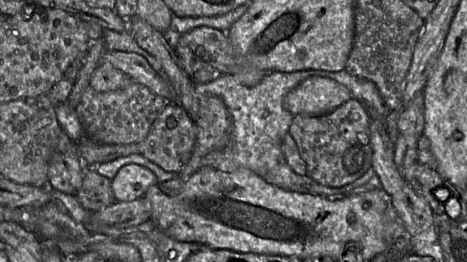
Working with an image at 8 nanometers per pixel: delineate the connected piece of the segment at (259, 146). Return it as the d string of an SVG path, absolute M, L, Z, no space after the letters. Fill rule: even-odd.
M300 70L295 72L267 72L262 80L253 87L239 83L233 75L219 74L212 81L195 84L200 99L200 111L193 120L196 127L196 141L188 163L176 175L186 180L199 169L210 166L224 172L246 168L269 184L279 188L313 194L331 196L350 194L354 189L368 183L376 176L372 166L359 178L342 187L322 185L307 175L295 173L286 163L281 150L281 142L292 122L294 115L283 106L285 95L300 82L311 76L328 77L344 85L364 106L370 106L379 114L389 113L381 94L374 82L351 75L345 70Z

